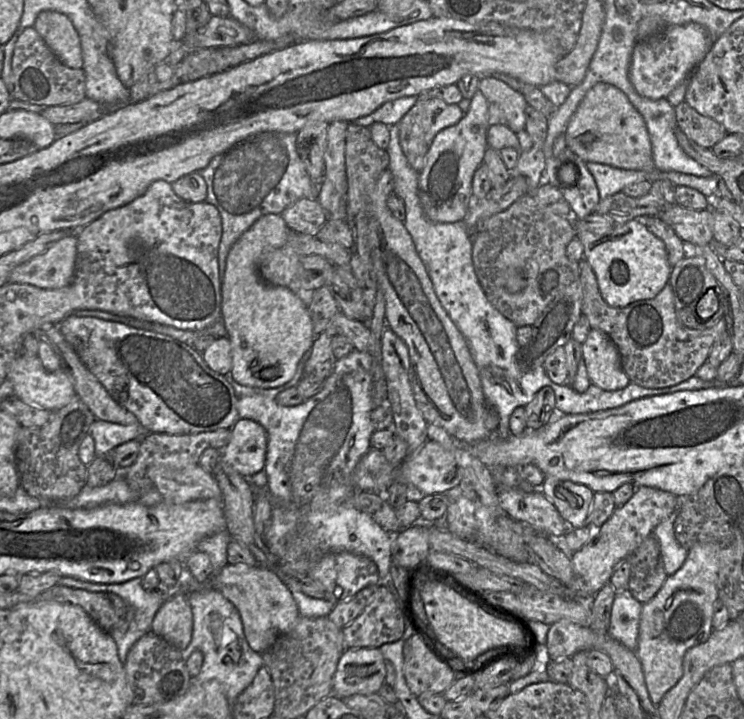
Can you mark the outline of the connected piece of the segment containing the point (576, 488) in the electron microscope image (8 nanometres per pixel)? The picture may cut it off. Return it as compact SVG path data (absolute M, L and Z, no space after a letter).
M546 477L541 492L553 503L571 529L582 527L593 503L594 493L585 485Z

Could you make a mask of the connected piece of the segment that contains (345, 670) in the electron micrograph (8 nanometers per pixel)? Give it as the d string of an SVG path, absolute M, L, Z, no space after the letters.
M378 648L345 649L340 657L333 677L332 695L344 699L351 695L377 693L385 682L385 658Z

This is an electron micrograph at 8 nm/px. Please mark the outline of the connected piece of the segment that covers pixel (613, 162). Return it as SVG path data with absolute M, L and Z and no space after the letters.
M598 82L585 94L567 125L565 143L584 162L648 173L656 169L642 115L623 91L608 83Z

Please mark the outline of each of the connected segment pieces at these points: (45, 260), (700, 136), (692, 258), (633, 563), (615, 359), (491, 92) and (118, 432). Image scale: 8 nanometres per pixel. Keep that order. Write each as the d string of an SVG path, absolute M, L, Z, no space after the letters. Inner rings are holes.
M77 235L67 236L12 270L9 282L60 289L74 278Z
M685 101L674 109L678 128L702 147L712 148L728 134L720 123L701 115Z
M688 252L672 268L668 284L673 290L676 315L684 326L697 330L709 329L723 317L725 290L696 252ZM708 289L716 292L719 309L710 319L703 320L696 312L696 305Z
M653 534L649 535L627 558L631 568L629 591L642 604L649 602L668 577L660 546Z
M591 329L582 344L582 352L592 384L606 391L616 391L631 382L622 367L617 346L604 332Z
M494 76L479 80L479 90L488 102L488 125L505 125L517 133L525 130L525 108L528 105L521 92Z
M95 420L90 427L97 457L130 440L140 439L147 433L152 432L147 431L142 424L124 425L107 420Z

